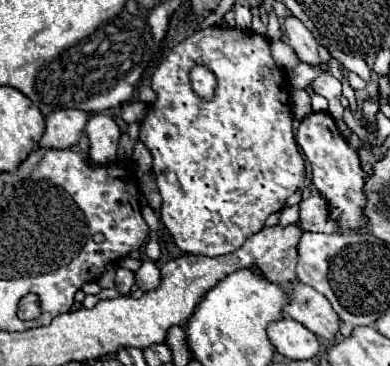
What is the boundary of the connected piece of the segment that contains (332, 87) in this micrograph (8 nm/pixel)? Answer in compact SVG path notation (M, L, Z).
M322 72L318 74L314 80L312 80L312 90L320 96L324 96L328 102L330 102L330 114L340 120L342 118L342 112L344 108L340 106L340 96L342 96L342 84L338 78L334 78L332 74L328 72Z

